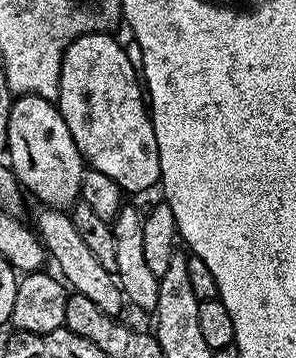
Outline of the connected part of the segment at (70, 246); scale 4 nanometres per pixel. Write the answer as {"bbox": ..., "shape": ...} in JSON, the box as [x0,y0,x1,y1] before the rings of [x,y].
{"bbox":[35,206,123,316],"shape":[[[42,206],[40,210],[41,212],[37,215],[35,231],[42,245],[45,246],[46,252],[59,263],[64,282],[76,294],[91,297],[91,301],[105,315],[120,316],[123,296],[121,288],[117,285],[114,272],[103,269],[103,265],[99,265],[99,261],[95,261],[95,257],[91,254],[91,249],[87,249],[83,237],[79,237],[79,229],[75,229],[72,218],[64,210],[46,206]]]}

